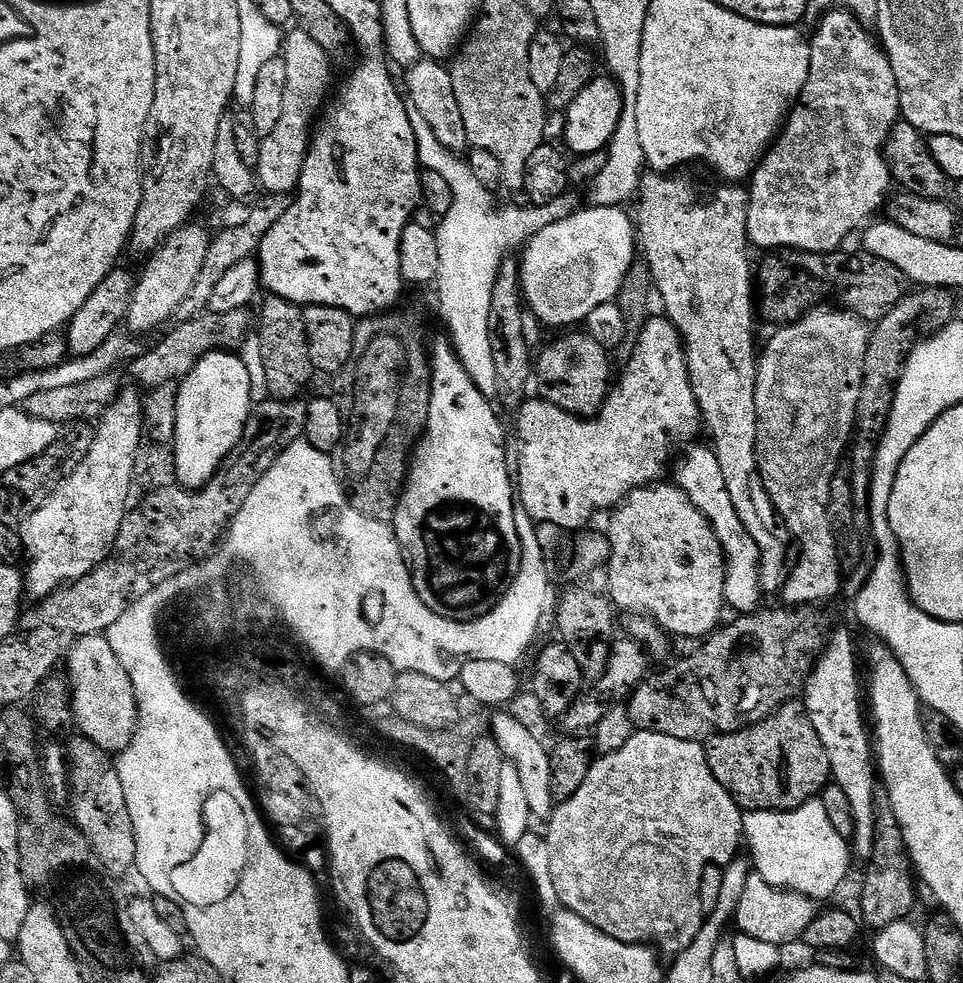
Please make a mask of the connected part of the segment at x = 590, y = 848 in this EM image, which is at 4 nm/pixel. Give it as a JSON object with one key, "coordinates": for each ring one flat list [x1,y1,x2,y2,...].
{"coordinates":[[633,731,630,742,626,742,622,750,612,752,609,756,600,756,593,763,590,774,586,774,586,782,582,782,582,787,578,789,578,794,574,794,574,798,559,801,553,807,552,815,546,824,548,827,546,839,550,850,550,875,554,880,560,903,567,911,586,918,590,926,594,926,610,938,618,938,618,942,655,945,661,953,677,954,686,950,694,942,694,938,702,930,706,917,699,898,703,872,712,865,725,866,731,863,741,851,744,840,744,812,735,798,724,789,722,782,714,778,704,750,705,745,695,740]]}

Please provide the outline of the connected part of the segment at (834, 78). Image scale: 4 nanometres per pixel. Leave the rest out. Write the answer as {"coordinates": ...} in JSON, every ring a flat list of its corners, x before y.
{"coordinates":[[843,10,823,13,815,25,816,33,810,36,812,46,810,50,810,74,806,78,806,86,802,90,800,99,796,101,794,107,789,111,782,131,777,135,768,151,764,153,764,159,756,165,756,170,750,177,750,187,747,189,749,194,748,237,755,247,768,248,764,250,795,250,797,252,819,252,821,254,835,253,839,249,836,247,855,228,857,230,863,229,875,217,872,215,879,208,881,211,885,207,886,201,893,191,894,181,888,160,884,156,884,143,888,140,889,134,892,133,892,127,896,125,896,121,901,119,900,91,896,85,894,70,890,66,888,56,884,52,879,39,871,31,868,33,863,27,867,28,860,17,853,14,853,12,845,12]]}

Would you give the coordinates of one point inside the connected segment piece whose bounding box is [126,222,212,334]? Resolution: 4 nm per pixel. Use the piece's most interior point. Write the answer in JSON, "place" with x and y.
{"place":[172,269]}

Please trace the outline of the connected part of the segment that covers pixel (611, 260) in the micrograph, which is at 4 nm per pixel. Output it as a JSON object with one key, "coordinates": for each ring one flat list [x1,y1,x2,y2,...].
{"coordinates":[[591,206,581,207,579,210,570,213,566,218,562,218,558,222,554,222,550,226,546,226,540,232,535,232,532,239,523,245,522,253,524,257,519,257,520,265,520,291,524,293,524,303,527,311,532,312,544,324,553,324,554,327,560,328,563,324,572,324,568,326,576,326,579,322,587,321,590,310,595,310,597,306,613,303,617,299,623,279,626,278,627,272,632,264,638,260,638,243,637,243,637,227,631,215,624,213,623,207,618,208,593,208]]}

